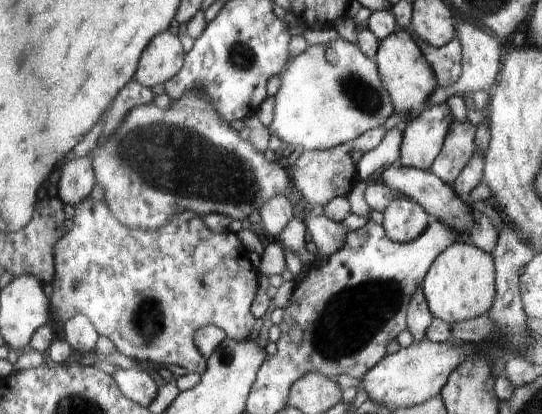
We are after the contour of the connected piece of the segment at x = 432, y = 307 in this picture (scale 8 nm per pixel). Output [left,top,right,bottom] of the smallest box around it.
[422,241,496,323]

